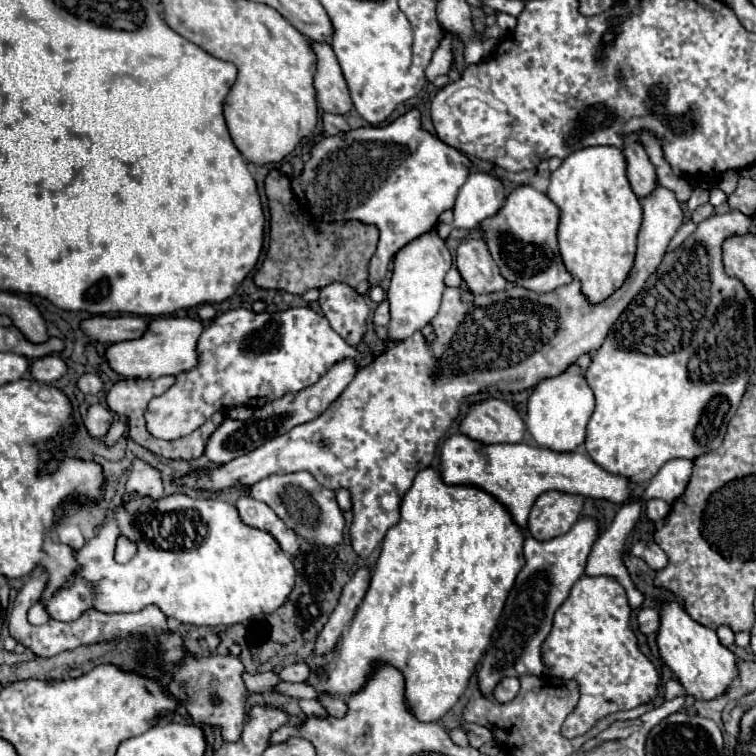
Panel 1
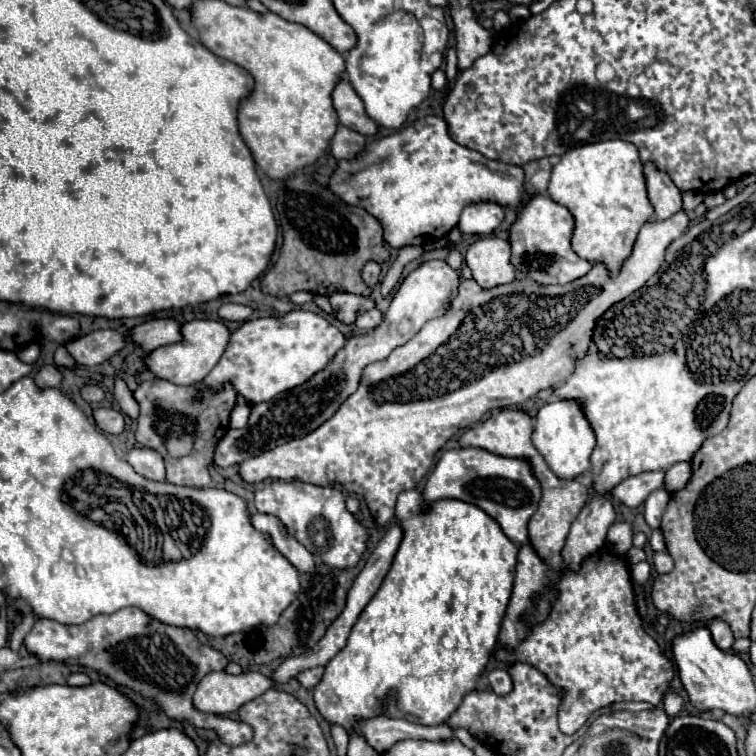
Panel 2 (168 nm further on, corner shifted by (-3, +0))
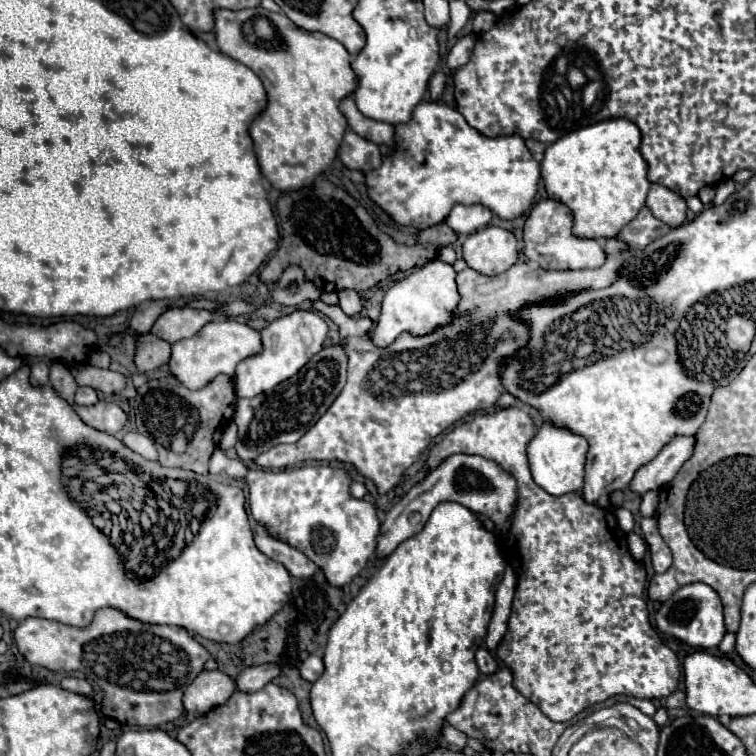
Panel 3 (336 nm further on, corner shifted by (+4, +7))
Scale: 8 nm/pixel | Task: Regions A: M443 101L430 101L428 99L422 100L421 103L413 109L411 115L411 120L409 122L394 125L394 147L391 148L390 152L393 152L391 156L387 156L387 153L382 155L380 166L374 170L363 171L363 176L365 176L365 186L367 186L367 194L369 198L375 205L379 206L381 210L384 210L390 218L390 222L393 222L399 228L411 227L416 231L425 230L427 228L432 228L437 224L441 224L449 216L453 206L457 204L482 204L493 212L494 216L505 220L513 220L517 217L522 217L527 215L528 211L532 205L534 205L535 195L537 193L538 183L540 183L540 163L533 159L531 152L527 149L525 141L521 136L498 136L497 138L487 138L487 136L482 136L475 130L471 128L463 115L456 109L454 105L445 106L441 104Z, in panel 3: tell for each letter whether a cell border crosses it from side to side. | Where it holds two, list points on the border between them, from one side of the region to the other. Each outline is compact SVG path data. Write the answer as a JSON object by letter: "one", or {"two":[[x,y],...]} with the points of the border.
{"A":"one"}

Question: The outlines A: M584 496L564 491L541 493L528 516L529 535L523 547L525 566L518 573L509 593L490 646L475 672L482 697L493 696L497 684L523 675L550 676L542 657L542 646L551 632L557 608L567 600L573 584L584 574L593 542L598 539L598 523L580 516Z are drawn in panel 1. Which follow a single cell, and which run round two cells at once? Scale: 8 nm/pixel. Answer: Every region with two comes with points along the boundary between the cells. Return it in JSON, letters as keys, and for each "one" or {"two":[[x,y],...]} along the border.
{"A":{"two":[[581,517],[570,529],[547,540],[541,541],[529,535]]}}

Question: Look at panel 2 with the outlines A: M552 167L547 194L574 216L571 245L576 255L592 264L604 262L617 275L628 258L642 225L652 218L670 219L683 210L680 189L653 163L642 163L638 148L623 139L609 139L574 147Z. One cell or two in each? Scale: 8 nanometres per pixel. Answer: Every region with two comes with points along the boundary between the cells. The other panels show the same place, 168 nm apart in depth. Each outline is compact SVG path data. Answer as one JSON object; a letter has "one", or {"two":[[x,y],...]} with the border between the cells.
{"A":{"two":[[643,164],[647,197],[653,207],[653,217]]}}

